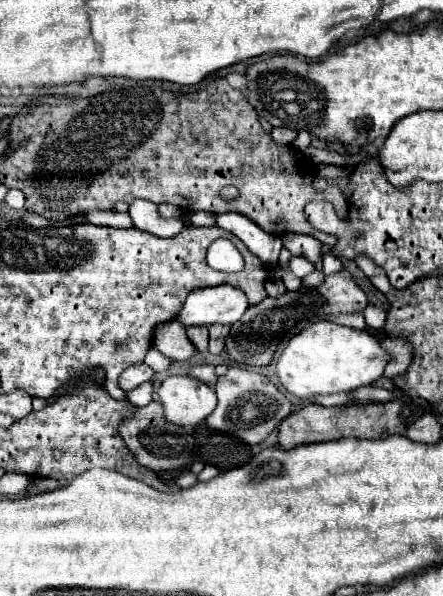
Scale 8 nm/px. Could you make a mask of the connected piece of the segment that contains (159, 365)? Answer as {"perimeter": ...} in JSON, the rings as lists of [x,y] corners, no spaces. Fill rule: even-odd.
{"perimeter":[[[150,348],[150,350],[148,350],[148,354],[146,354],[144,362],[146,362],[154,372],[166,372],[166,370],[168,370],[168,366],[170,366],[170,364],[168,364],[170,360],[168,360],[166,356],[162,356],[156,348]]]}

